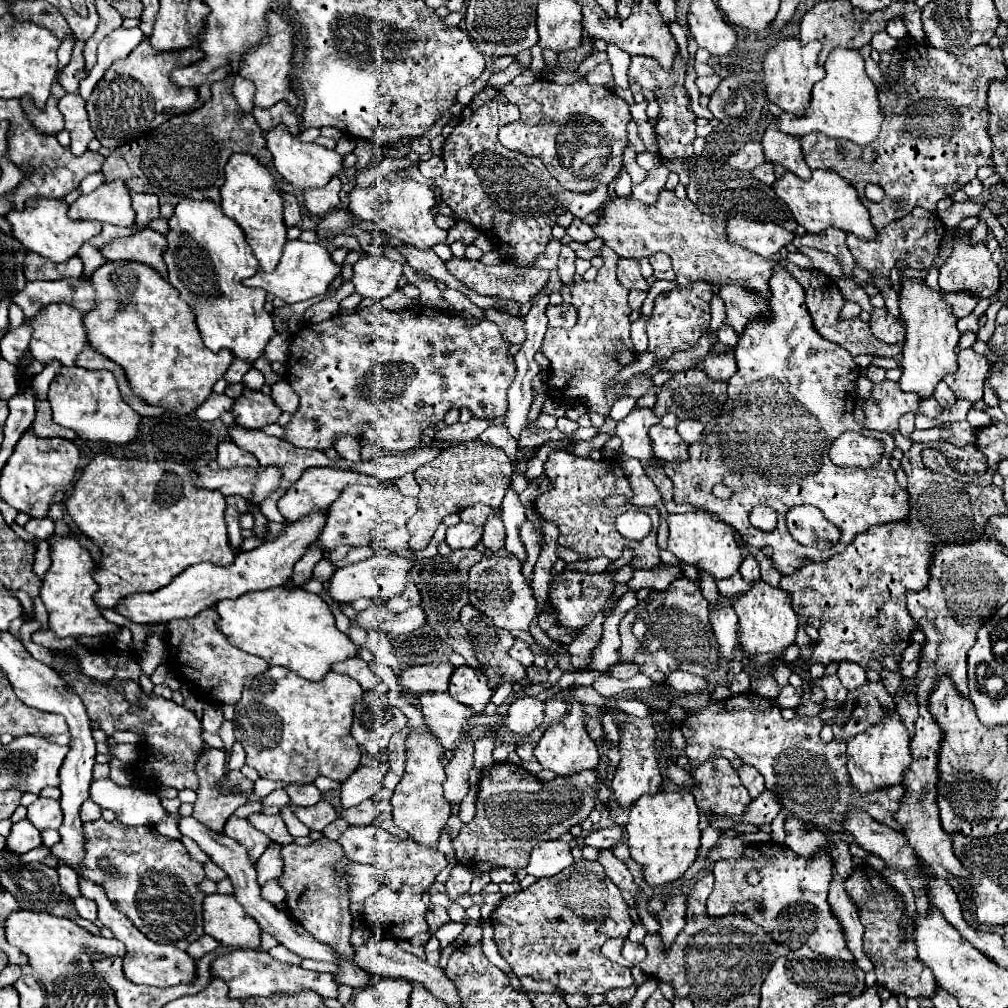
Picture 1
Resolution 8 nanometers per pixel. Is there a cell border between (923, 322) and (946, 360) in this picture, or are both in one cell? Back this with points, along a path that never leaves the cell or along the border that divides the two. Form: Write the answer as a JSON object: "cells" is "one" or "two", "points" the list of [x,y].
{"cells":"one","points":[[940,341]]}

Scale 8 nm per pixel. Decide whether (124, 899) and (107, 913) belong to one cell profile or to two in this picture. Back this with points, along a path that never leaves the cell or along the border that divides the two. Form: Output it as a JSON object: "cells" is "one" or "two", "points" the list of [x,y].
{"cells":"two","points":[[87,879],[93,884],[101,886],[107,898],[115,905],[115,908],[118,908],[119,912],[127,916],[145,934]]}

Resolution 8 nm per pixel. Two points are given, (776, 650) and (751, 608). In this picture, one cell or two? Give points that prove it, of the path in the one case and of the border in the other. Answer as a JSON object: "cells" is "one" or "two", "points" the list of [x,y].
{"cells":"one","points":[[764,628]]}

